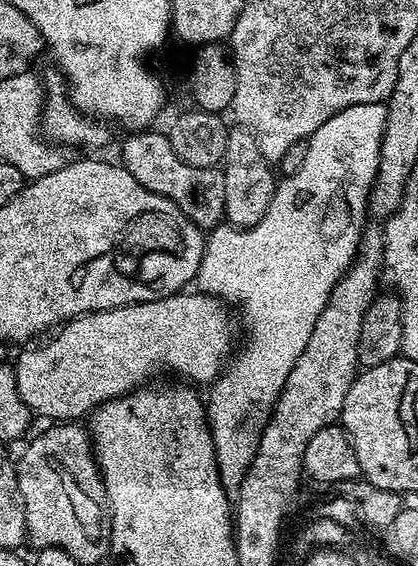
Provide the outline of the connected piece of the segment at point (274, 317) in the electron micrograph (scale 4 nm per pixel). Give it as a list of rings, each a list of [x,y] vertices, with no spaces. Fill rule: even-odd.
[[[377,101],[376,103],[353,105],[336,115],[332,115],[332,119],[328,119],[322,124],[306,141],[306,154],[300,171],[296,171],[291,177],[282,177],[275,184],[274,198],[268,207],[268,211],[264,211],[264,219],[260,219],[260,223],[256,223],[251,229],[236,229],[229,223],[223,223],[205,234],[206,246],[198,268],[197,288],[201,292],[209,293],[211,297],[217,297],[223,303],[229,303],[231,306],[238,305],[239,311],[242,312],[242,325],[246,328],[246,346],[239,353],[237,350],[229,358],[228,364],[209,386],[210,401],[208,397],[205,402],[206,420],[210,422],[210,433],[214,436],[216,467],[222,485],[237,485],[240,487],[240,483],[244,483],[244,475],[248,475],[248,467],[252,467],[252,459],[258,450],[260,421],[257,421],[254,416],[261,409],[263,411],[269,410],[277,401],[286,382],[288,371],[292,371],[292,367],[296,367],[296,359],[300,359],[300,351],[304,351],[308,338],[312,336],[312,327],[316,327],[316,319],[320,319],[320,311],[324,311],[324,303],[328,303],[328,295],[332,291],[332,287],[345,275],[346,268],[354,262],[354,256],[358,253],[358,245],[362,241],[362,230],[368,221],[370,187],[374,184],[374,176],[378,173],[378,156],[380,155],[380,143],[382,142],[382,132],[386,122],[386,111],[387,106],[383,102]]]

